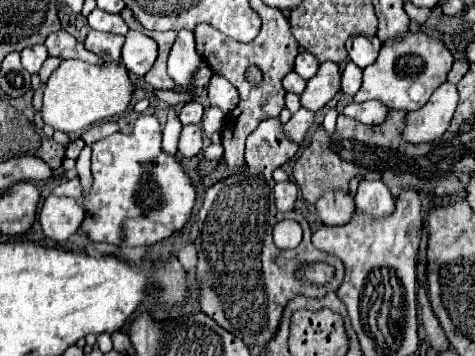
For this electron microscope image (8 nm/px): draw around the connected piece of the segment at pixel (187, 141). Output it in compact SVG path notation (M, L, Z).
M184 125L182 127L178 151L184 157L194 157L202 151L202 129L200 129L200 125Z

